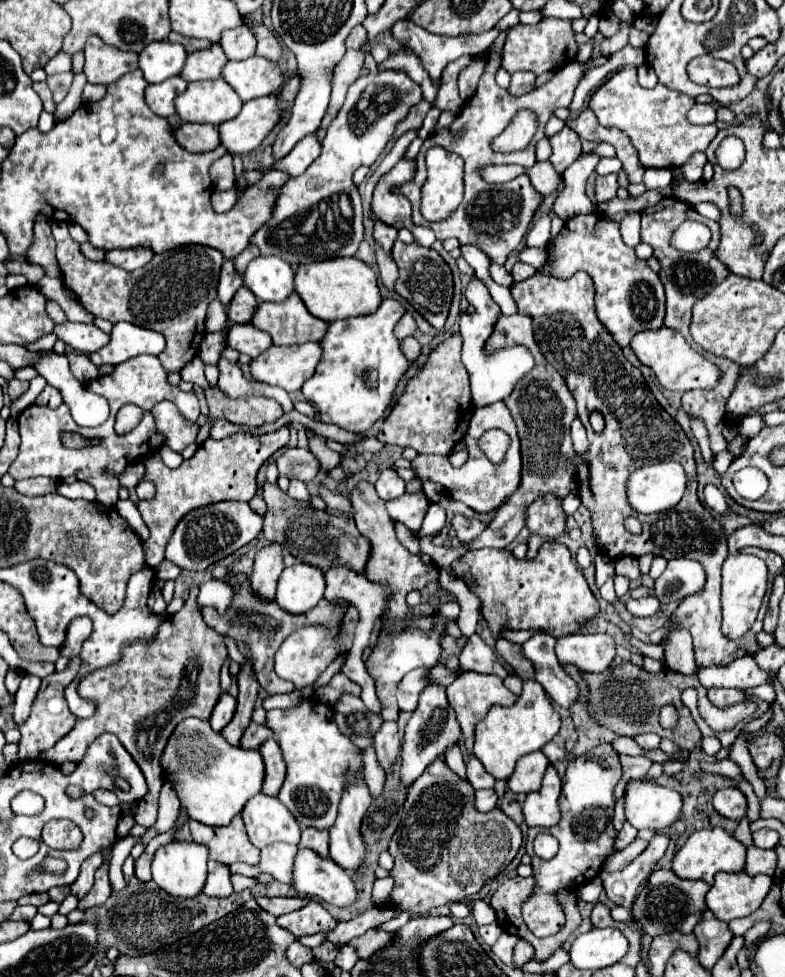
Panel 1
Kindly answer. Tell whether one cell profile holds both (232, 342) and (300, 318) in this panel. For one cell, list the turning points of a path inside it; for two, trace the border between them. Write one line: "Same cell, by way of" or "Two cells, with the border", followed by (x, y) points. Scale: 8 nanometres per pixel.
Two cells, with the border (251, 323), (255, 328), (267, 332), (272, 338), (273, 345)

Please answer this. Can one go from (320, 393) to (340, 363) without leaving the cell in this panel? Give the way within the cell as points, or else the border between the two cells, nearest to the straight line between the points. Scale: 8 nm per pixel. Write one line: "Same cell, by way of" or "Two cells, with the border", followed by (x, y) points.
Same cell, by way of (333, 380)

